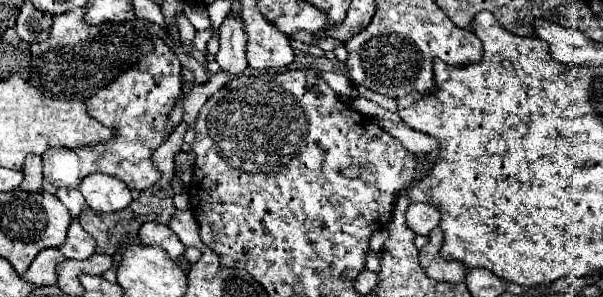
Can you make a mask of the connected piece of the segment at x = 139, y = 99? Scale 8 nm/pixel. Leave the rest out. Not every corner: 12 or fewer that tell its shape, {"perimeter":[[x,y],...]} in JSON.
{"perimeter":[[154,53],[92,95],[116,131],[88,149],[48,149],[44,179],[78,189],[92,173],[148,189],[152,153],[172,127],[180,61]]}

